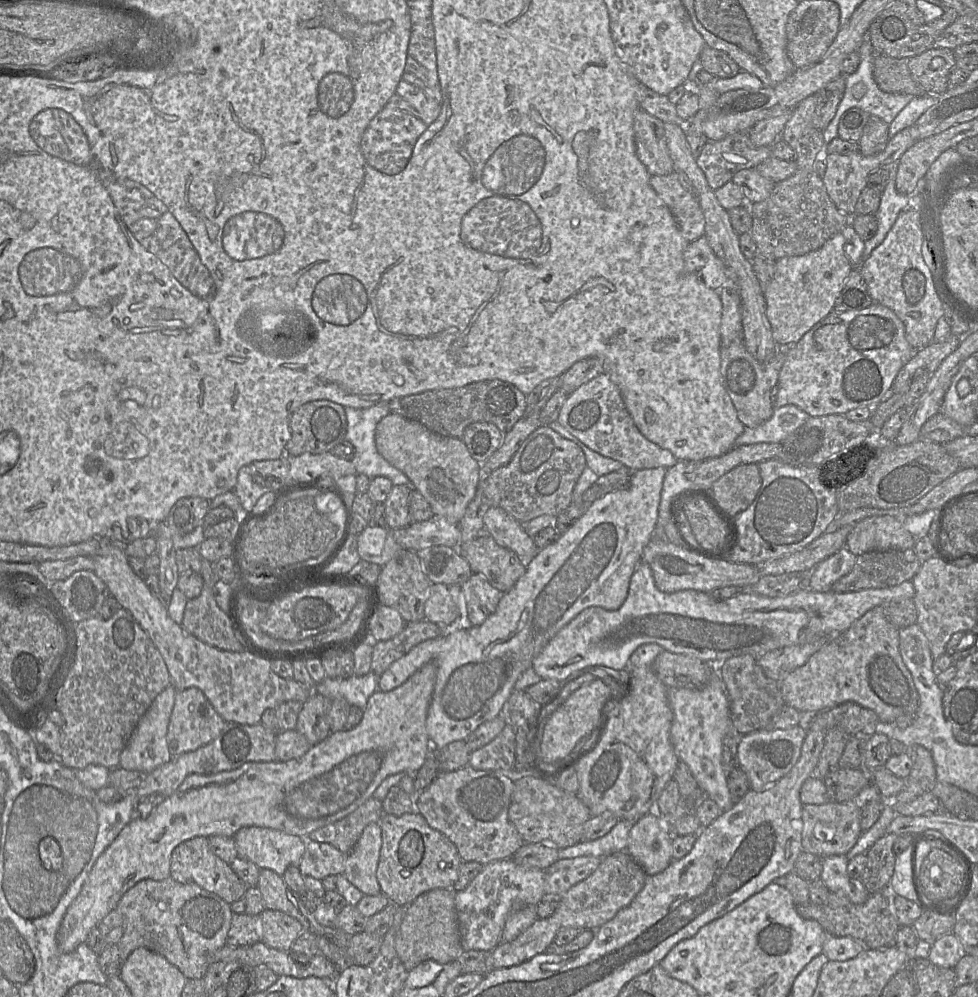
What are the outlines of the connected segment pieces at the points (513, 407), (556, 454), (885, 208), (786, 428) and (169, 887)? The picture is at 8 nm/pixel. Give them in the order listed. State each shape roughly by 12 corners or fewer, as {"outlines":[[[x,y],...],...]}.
{"outlines":[[[483,380],[389,401],[391,413],[462,438],[475,422],[509,432],[527,397]],[[541,425],[483,475],[521,524],[572,504],[583,451]],[[898,162],[882,168],[890,178],[875,214],[878,229],[865,241],[862,262],[883,242],[909,195],[896,189]],[[795,405],[774,408],[734,447],[781,444],[809,417]],[[144,879],[116,908],[137,948],[202,979],[230,904],[196,883]]]}

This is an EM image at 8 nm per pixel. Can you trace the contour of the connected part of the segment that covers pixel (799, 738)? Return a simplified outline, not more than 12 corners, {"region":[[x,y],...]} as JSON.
{"region":[[806,728],[742,736],[738,766],[762,791],[800,758]]}

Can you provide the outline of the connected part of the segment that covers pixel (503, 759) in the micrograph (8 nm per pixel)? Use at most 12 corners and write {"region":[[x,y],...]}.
{"region":[[505,725],[471,752],[476,770],[511,771],[515,728]]}

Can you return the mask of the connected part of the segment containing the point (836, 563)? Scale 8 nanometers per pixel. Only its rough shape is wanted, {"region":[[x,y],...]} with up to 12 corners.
{"region":[[846,546],[811,570],[808,589],[830,592],[853,569]]}

